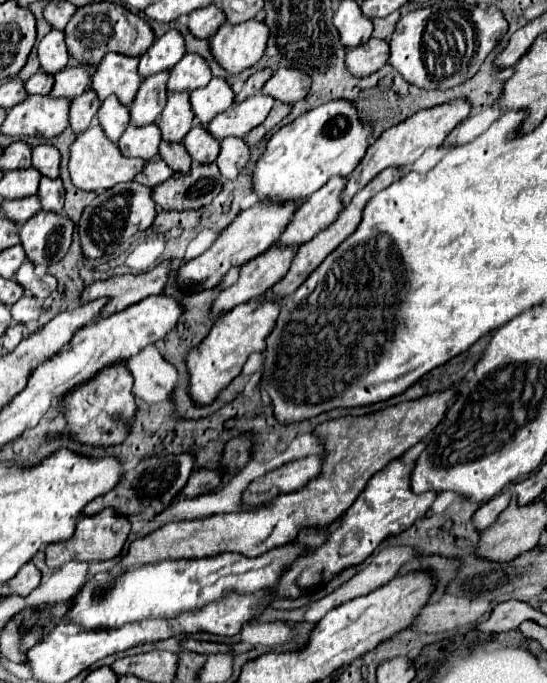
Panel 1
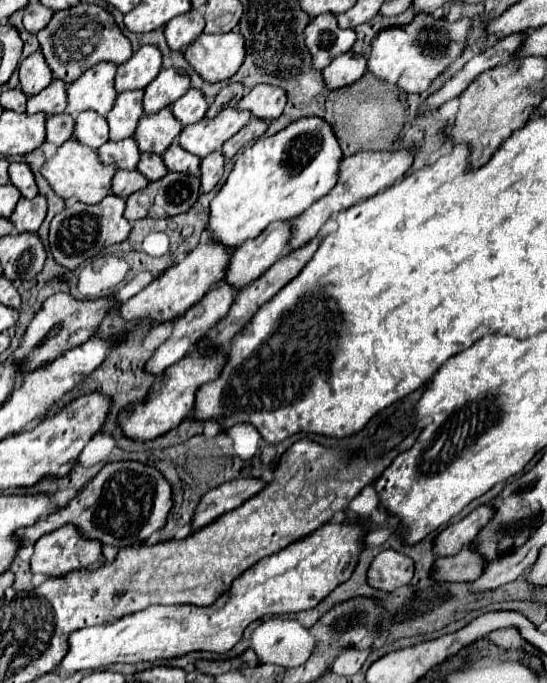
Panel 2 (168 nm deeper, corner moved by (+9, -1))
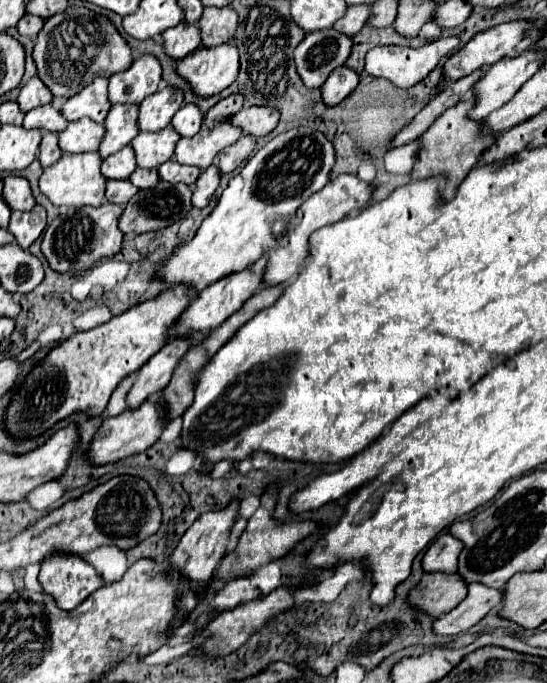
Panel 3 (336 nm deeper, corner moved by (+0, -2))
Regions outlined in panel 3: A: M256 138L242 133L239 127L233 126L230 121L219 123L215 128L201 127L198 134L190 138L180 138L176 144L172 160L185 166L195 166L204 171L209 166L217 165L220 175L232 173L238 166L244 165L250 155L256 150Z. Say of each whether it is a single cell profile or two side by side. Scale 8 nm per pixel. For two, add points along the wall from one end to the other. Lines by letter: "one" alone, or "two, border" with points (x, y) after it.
A: two, border (242, 133), (231, 145), (224, 148), (216, 156), (215, 163)

